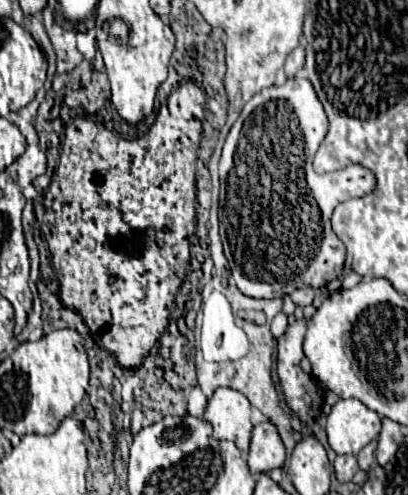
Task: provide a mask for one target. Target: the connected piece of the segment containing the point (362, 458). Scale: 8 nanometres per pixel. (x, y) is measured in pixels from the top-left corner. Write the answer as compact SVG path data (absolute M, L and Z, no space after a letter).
M371 441L367 447L363 447L363 449L359 451L357 461L359 461L359 467L361 467L363 471L369 471L371 463L375 461L375 451L377 451L377 441Z

